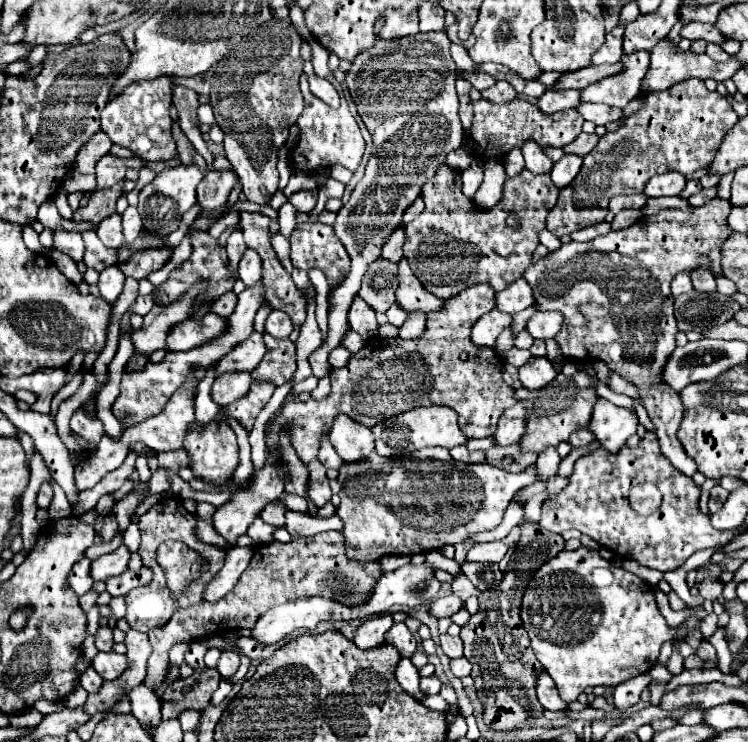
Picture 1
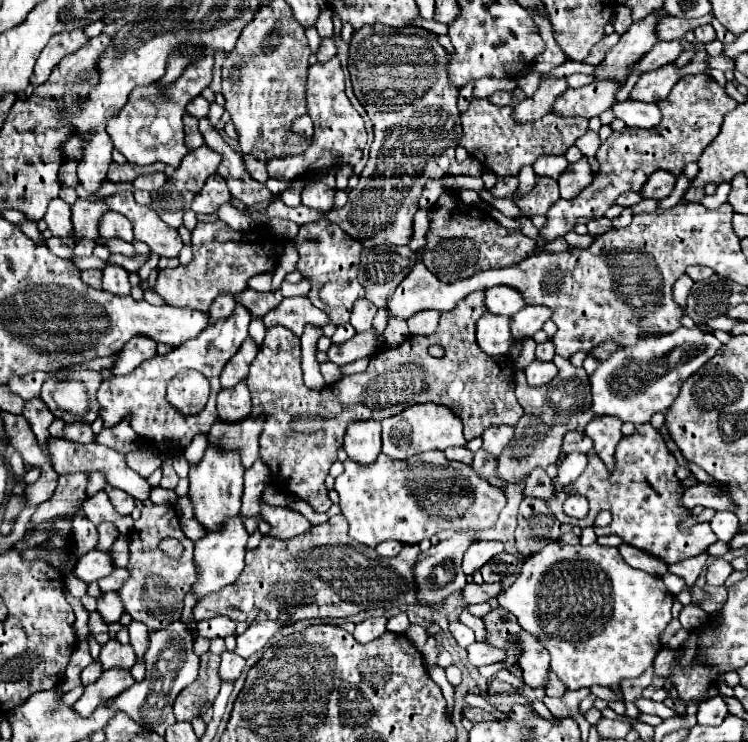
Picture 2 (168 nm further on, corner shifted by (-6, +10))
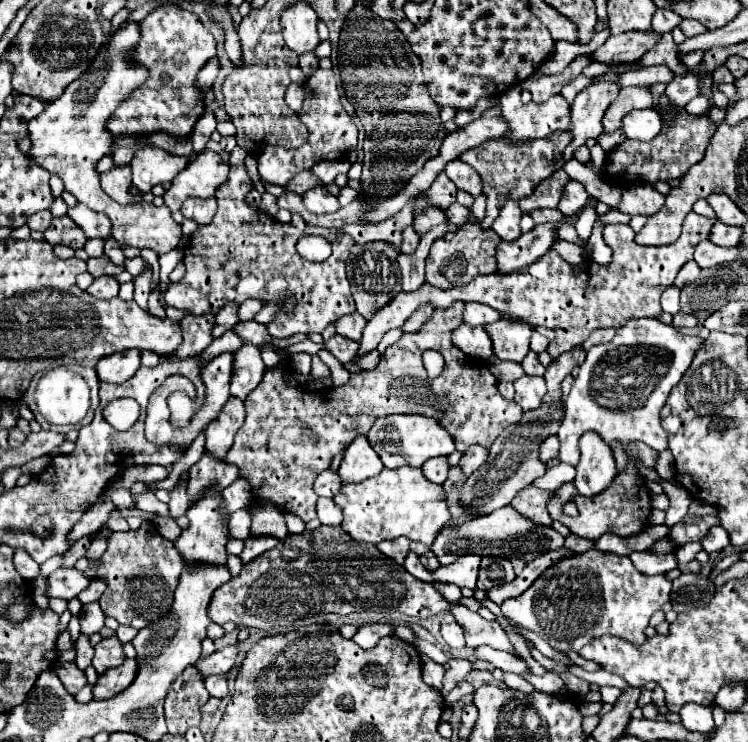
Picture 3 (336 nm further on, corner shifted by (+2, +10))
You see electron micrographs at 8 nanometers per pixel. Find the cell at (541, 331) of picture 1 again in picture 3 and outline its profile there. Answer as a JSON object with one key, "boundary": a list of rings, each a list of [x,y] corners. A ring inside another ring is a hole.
{"boundary":[[[497,319],[495,323],[485,325],[489,335],[493,337],[493,353],[505,361],[523,361],[529,353],[529,337],[533,329],[527,323],[511,321],[511,319]]]}

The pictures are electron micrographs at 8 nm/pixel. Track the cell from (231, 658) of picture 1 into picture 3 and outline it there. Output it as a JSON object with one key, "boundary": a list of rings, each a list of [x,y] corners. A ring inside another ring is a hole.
{"boundary":[[[209,675],[205,679],[205,687],[211,697],[223,699],[227,695],[227,675]]]}

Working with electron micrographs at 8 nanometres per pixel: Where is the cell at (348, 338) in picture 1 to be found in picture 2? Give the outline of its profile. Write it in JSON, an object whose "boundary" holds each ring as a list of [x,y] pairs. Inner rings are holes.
{"boundary":[[[350,323],[340,325],[337,327],[334,335],[331,337],[331,341],[334,344],[341,344],[351,339],[355,334],[356,331],[353,329]]]}

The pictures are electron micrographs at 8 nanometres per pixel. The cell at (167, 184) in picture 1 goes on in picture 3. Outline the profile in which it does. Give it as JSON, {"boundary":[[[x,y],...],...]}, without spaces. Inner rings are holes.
{"boundary":[[[201,151],[195,153],[187,167],[177,173],[171,187],[165,191],[163,201],[171,211],[179,211],[187,197],[209,197],[215,195],[217,185],[225,181],[229,173],[229,165],[223,163],[219,153],[215,151]]]}

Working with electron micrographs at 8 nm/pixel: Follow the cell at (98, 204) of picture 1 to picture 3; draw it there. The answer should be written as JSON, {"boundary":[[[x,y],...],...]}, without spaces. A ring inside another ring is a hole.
{"boundary":[[[63,215],[57,217],[53,225],[45,231],[45,241],[51,245],[69,245],[73,249],[79,249],[85,245],[87,237],[67,215]]]}

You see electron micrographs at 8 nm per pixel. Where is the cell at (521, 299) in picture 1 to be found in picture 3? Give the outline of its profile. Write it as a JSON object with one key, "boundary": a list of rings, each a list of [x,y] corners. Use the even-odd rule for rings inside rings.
{"boundary":[[[475,301],[467,303],[465,313],[463,313],[463,319],[469,325],[487,325],[487,323],[497,321],[497,317],[501,317],[501,313],[497,313],[497,309],[483,305],[483,303],[475,303]]]}

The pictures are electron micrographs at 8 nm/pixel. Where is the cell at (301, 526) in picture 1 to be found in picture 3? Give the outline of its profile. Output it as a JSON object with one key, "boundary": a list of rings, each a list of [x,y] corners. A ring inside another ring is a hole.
{"boundary":[[[261,535],[261,537],[249,537],[249,539],[245,539],[245,549],[241,553],[243,563],[251,561],[253,557],[257,557],[261,553],[265,553],[267,549],[273,549],[277,543],[279,543],[279,539],[273,537],[273,535]]]}

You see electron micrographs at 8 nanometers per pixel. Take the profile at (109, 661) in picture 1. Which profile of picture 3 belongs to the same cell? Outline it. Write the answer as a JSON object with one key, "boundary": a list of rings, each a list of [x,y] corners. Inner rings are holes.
{"boundary":[[[117,637],[103,639],[95,645],[93,667],[97,673],[103,673],[105,669],[117,667],[117,665],[121,665],[121,661],[125,661],[125,655],[123,655],[123,647],[121,647]]]}

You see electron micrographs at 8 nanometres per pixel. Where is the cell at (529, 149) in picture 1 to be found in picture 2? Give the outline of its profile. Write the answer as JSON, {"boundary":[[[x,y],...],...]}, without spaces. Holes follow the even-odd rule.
{"boundary":[[[543,155],[535,161],[533,171],[535,171],[535,175],[557,179],[561,173],[565,173],[567,167],[569,167],[569,163],[563,155]]]}

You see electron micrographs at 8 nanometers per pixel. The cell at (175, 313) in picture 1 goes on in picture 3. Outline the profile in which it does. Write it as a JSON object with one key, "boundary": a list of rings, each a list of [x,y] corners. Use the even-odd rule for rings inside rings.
{"boundary":[[[127,349],[127,351],[113,353],[109,357],[103,357],[95,369],[97,369],[99,381],[121,383],[121,381],[127,381],[139,367],[141,367],[141,351]]]}

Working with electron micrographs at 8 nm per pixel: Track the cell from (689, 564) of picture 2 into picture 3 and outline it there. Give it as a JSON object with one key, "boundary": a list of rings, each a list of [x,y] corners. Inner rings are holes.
{"boundary":[[[687,543],[687,545],[679,547],[679,549],[675,551],[677,565],[679,565],[679,567],[685,567],[685,565],[689,565],[689,563],[695,559],[695,555],[697,555],[699,551],[701,551],[701,545],[699,545],[699,543]]]}

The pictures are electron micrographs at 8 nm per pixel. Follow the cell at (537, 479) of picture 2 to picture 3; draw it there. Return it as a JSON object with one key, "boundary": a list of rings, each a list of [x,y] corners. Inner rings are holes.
{"boundary":[[[560,463],[557,466],[548,468],[544,476],[539,477],[537,481],[531,483],[531,487],[543,489],[543,491],[555,491],[557,487],[561,487],[563,484],[573,481],[575,476],[576,470],[573,466]]]}

